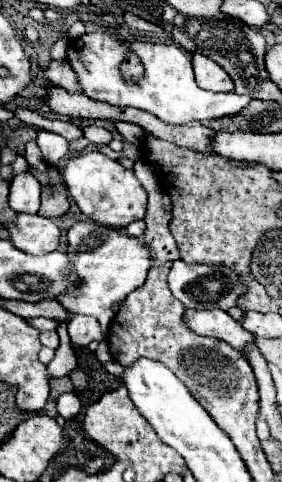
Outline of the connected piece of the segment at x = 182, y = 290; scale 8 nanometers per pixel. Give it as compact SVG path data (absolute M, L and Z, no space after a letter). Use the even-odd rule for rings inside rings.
M175 261L169 273L169 287L173 295L191 309L231 309L235 307L237 299L245 293L245 285L239 279L237 273L233 273L229 267L215 267L215 265L187 265L183 261Z

